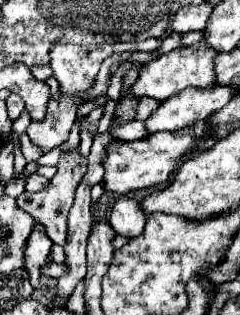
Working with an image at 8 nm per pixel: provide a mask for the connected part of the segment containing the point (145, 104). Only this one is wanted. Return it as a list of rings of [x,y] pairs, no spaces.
[[[150,97],[140,99],[138,105],[136,105],[136,117],[134,117],[134,119],[138,119],[138,121],[146,121],[146,119],[150,117],[150,113],[152,113],[158,105],[160,105],[160,101],[154,101],[154,99],[150,99]]]

